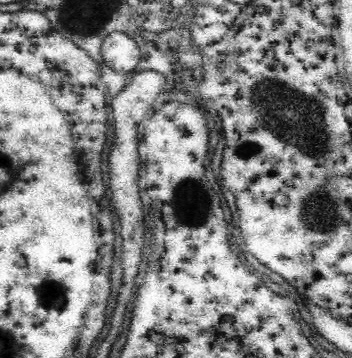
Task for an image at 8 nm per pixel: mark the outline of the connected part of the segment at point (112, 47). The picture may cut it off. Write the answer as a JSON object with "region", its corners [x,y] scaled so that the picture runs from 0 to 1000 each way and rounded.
{"region":[[[313,89],[295,112],[290,128],[290,156],[295,173],[307,176],[313,190],[335,201],[364,201],[364,196],[389,196],[386,179],[398,168],[398,140],[386,117],[358,101],[352,89]]]}

